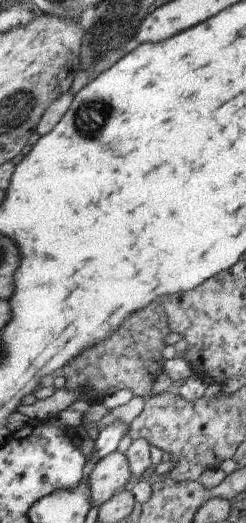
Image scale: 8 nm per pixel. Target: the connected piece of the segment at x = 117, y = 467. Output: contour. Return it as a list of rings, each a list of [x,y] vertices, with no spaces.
[[[114,450],[104,458],[98,459],[86,478],[91,507],[100,506],[114,493],[129,486],[131,472],[125,453]]]

